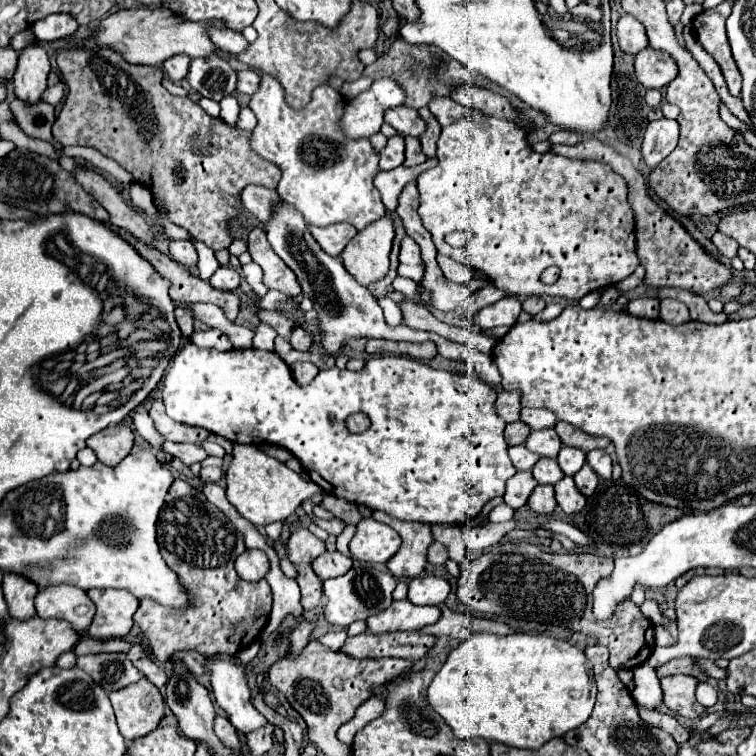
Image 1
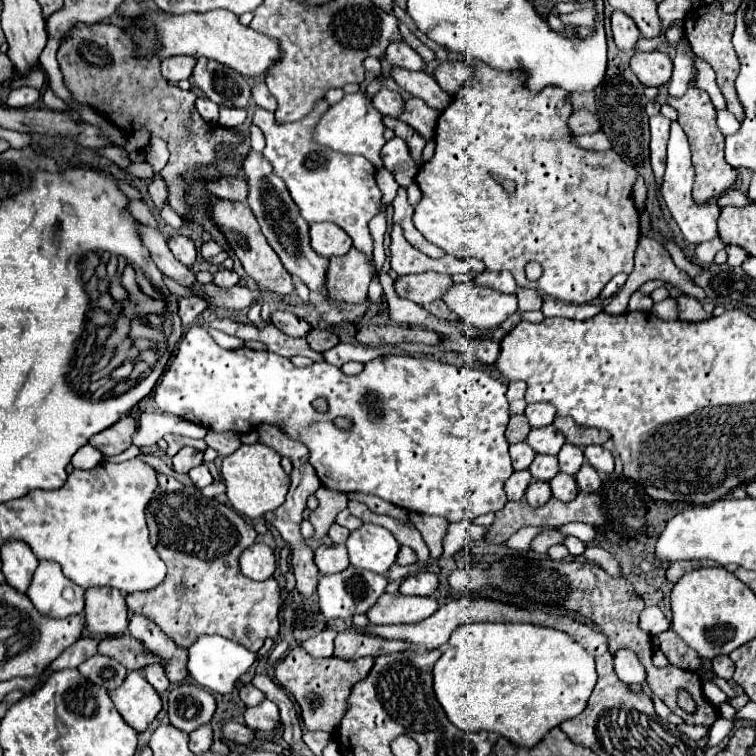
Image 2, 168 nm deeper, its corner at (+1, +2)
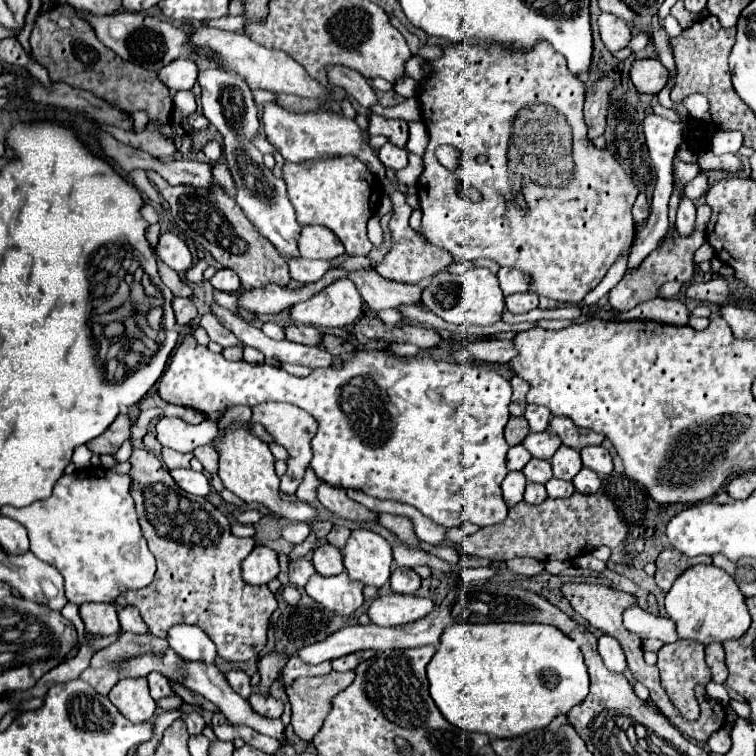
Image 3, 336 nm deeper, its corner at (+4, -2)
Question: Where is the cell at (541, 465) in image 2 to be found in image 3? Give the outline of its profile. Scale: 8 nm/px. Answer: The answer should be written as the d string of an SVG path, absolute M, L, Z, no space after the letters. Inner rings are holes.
M532 458L526 468L522 470L528 482L538 482L538 484L546 484L552 478L552 466L548 460L538 460Z

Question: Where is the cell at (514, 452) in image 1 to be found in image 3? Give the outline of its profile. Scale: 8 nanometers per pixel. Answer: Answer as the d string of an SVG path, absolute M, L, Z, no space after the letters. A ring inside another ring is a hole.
M518 444L508 450L506 466L508 466L508 470L522 470L526 466L526 462L530 462L530 458L532 458L530 452L522 444Z

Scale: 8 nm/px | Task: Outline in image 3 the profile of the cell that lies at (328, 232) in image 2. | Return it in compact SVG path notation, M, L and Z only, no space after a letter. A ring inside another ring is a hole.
M304 226L298 238L298 250L302 258L320 258L320 260L332 260L344 254L342 242L326 226Z

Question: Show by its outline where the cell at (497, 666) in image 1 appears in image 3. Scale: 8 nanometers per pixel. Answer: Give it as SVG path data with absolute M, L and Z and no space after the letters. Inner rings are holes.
M454 624L440 638L440 648L426 666L430 696L442 716L468 732L514 738L544 728L560 714L570 712L586 698L590 680L582 652L574 640L546 624Z

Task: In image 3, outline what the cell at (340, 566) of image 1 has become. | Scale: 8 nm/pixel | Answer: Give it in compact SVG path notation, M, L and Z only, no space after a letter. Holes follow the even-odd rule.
M320 544L314 550L314 558L312 564L316 568L318 574L322 576L334 576L344 572L344 564L342 564L342 550L332 546L332 544Z

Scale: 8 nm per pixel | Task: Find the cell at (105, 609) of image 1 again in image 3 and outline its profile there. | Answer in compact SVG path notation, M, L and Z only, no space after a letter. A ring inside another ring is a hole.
M82 604L80 618L84 620L86 632L92 636L110 636L120 630L114 604Z

